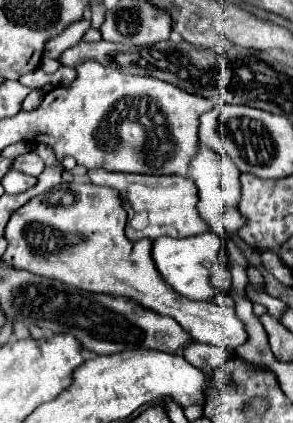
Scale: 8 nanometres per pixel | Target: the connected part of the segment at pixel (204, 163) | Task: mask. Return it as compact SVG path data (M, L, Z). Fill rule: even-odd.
M199 144L193 162L189 162L189 176L193 178L195 186L199 188L199 212L211 224L211 230L217 232L221 238L229 238L231 234L225 230L221 216L227 208L237 208L239 202L239 170L233 162L221 154L213 154L209 148Z

